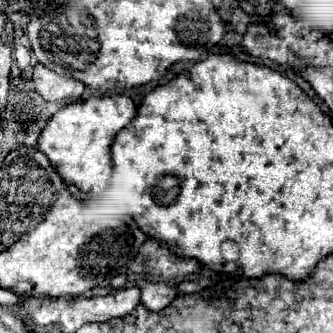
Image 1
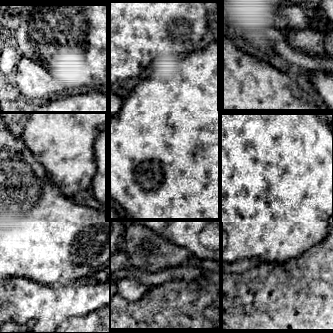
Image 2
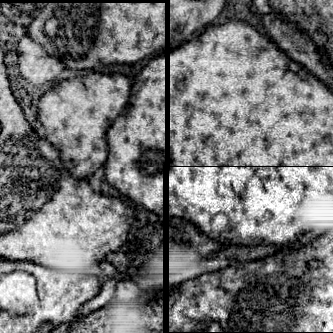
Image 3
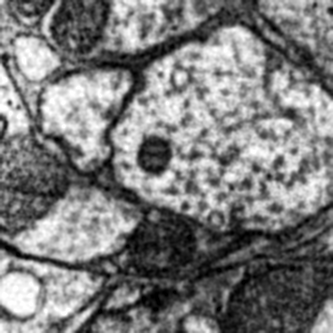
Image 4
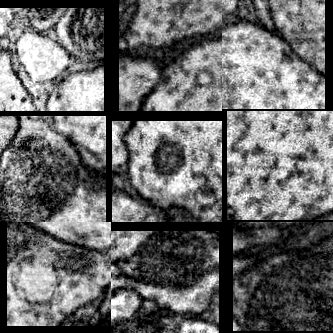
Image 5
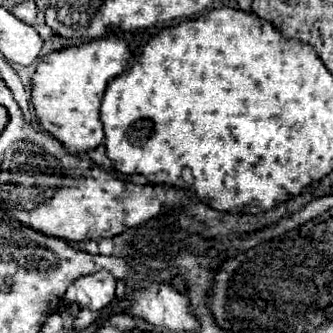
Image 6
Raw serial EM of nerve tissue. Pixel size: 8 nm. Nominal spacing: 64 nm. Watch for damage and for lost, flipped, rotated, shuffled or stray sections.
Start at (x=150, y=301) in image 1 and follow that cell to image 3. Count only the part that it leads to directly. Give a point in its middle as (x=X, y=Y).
(x=126, y=291)

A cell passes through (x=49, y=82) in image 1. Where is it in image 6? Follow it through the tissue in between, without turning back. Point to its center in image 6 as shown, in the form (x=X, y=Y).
(x=19, y=43)

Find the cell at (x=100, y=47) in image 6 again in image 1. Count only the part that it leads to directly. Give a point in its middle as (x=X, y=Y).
(x=78, y=142)

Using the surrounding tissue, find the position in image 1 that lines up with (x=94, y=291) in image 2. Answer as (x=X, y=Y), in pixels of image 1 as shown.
(x=112, y=298)

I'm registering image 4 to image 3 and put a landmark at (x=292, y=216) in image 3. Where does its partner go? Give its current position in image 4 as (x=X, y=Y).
(x=290, y=217)

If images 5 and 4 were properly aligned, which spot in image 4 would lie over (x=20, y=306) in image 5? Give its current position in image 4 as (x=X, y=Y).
(x=5, y=320)

